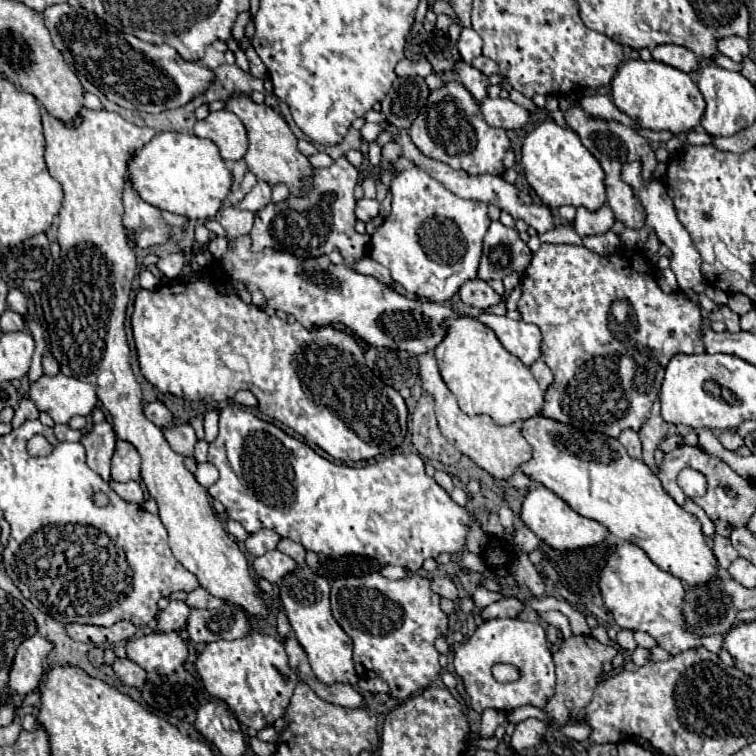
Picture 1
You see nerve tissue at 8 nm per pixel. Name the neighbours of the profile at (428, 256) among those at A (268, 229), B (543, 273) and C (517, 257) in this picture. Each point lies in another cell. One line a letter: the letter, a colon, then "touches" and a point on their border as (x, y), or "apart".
A: touches (368, 244)
B: apart
C: touches (482, 249)

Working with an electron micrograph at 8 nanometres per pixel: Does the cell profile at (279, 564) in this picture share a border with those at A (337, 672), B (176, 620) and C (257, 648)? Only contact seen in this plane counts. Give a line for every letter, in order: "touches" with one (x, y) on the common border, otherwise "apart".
A: touches (286, 575)
B: apart
C: apart

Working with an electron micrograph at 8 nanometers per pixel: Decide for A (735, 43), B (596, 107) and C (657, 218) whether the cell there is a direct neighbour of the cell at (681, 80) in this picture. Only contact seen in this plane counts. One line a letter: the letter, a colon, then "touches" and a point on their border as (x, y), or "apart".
A: apart
B: touches (623, 111)
C: apart

